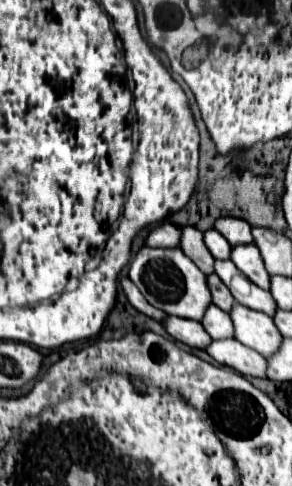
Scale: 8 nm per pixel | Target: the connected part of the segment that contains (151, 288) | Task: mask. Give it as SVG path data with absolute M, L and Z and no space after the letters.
M142 247L130 261L128 277L140 289L148 303L152 303L156 309L168 315L200 321L200 315L204 315L204 307L212 303L208 295L206 275L176 247L166 249Z

